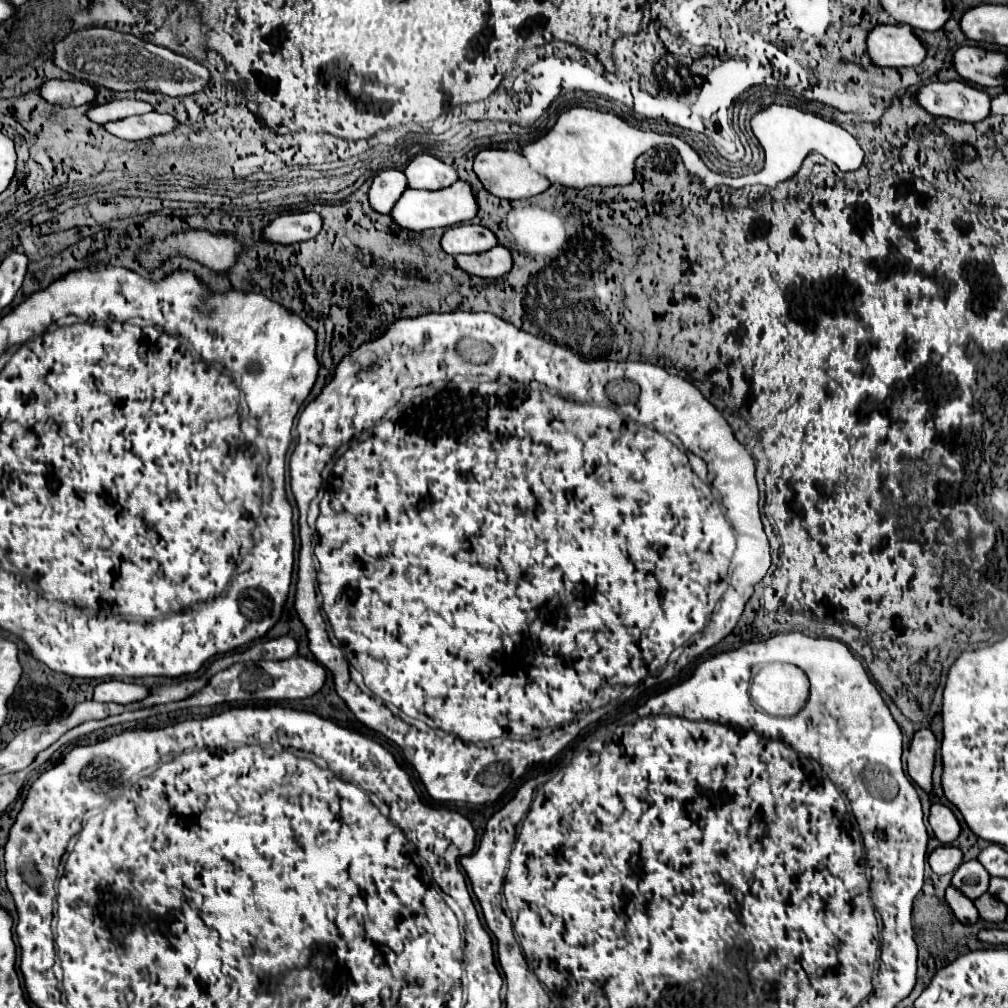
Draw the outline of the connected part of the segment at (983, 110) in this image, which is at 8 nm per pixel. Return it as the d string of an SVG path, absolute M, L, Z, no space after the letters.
M964 80L932 82L918 90L918 104L934 116L962 122L982 122L990 116L992 96Z

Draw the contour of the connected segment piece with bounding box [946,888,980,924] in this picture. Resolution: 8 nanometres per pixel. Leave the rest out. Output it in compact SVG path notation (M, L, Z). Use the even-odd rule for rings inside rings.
M958 888L946 890L946 902L954 910L956 918L964 924L974 924L980 918L978 908L974 908L974 902L968 896L962 896L962 892L958 892Z

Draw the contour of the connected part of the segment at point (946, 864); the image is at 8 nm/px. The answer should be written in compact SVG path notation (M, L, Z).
M942 844L936 850L932 850L928 862L934 874L944 876L944 874L952 874L958 870L958 866L962 864L962 850L952 846L952 844Z

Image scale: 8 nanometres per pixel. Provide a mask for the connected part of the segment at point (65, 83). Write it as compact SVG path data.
M50 80L42 86L40 94L44 100L62 108L84 106L96 100L96 88L82 80Z

